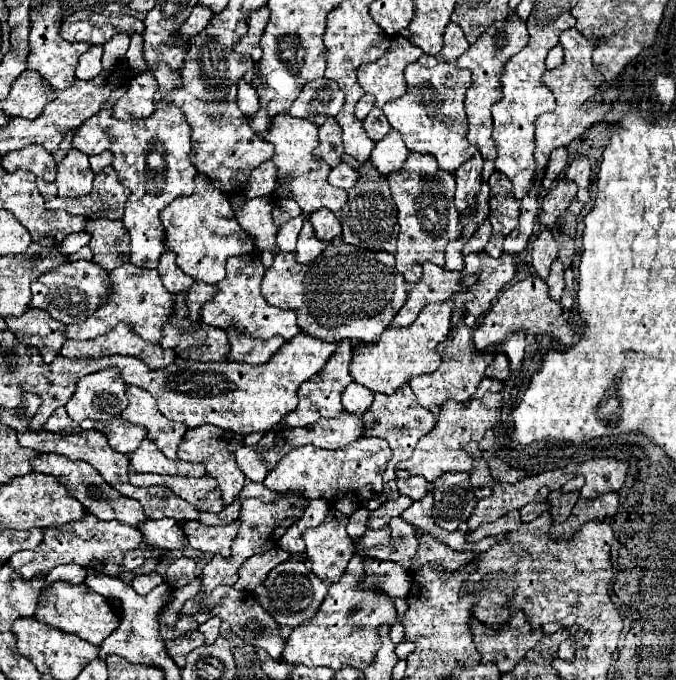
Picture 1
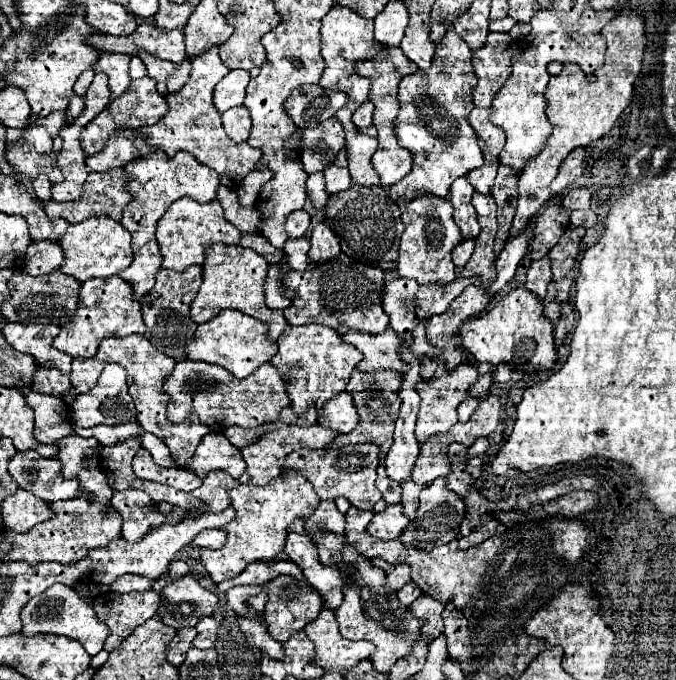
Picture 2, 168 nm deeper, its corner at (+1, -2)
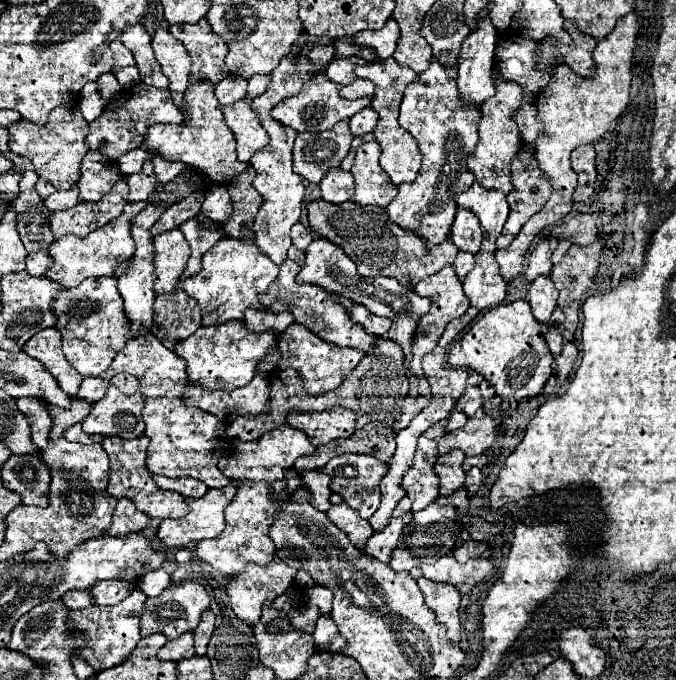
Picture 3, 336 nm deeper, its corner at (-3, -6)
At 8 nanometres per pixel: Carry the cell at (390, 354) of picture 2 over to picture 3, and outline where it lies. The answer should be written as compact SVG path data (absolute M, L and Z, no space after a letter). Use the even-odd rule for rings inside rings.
M287 259L281 267L279 267L279 275L277 279L267 287L265 293L259 295L259 303L273 311L273 313L283 313L283 311L291 311L295 315L295 321L305 325L309 331L313 331L317 337L321 337L323 341L329 341L329 343L335 343L339 347L353 347L353 349L359 349L363 353L369 353L373 351L375 347L375 341L377 337L365 333L365 329L359 325L359 323L353 323L353 319L349 319L349 307L341 301L341 299L335 299L333 295L329 295L327 291L323 291L321 287L317 285L299 285L295 281L295 275L301 267Z

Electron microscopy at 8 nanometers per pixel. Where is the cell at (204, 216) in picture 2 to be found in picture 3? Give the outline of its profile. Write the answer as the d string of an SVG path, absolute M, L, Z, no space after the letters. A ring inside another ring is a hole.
M173 229L173 231L157 235L153 239L153 247L155 247L153 265L157 275L153 291L155 295L173 293L185 269L185 263L189 259L189 243L183 237L181 229Z

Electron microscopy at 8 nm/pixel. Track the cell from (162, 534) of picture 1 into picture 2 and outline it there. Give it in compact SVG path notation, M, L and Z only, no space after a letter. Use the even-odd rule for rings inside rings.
M115 491L111 505L123 517L123 537L127 541L143 539L149 531L165 523L165 515L157 511L149 495L143 491Z

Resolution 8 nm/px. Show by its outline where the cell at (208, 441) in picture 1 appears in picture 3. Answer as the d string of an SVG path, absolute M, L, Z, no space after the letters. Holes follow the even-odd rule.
M231 483L223 489L209 489L207 495L203 495L201 499L185 499L189 505L189 513L181 519L163 519L159 529L157 529L157 539L163 543L163 547L175 549L175 547L185 547L189 543L197 543L203 539L213 539L217 535L221 535L221 531L225 529L225 507L229 505L229 499L233 499L237 491L237 485Z

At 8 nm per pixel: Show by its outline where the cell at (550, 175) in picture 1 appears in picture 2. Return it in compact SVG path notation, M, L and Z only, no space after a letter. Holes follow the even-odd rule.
M577 147L577 149L573 149L573 151L567 155L567 159L565 159L565 161L561 163L561 167L559 167L557 177L555 177L553 183L551 183L551 189L553 189L555 193L559 193L559 191L563 191L565 187L569 187L569 185L581 175L583 157L585 157L585 149L583 149L583 147Z

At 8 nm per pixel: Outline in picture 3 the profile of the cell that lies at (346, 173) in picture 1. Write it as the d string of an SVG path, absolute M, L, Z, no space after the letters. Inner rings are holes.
M335 167L333 171L329 171L319 183L319 187L321 187L323 199L329 203L345 203L345 201L351 201L355 195L353 173L341 167Z

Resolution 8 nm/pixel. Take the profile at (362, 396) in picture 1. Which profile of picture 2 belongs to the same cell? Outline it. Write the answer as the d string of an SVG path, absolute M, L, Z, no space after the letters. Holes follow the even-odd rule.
M343 391L337 397L329 399L329 403L325 403L321 417L317 419L319 425L329 427L337 433L349 433L355 429L355 425L359 423L359 415L357 415L357 407L353 403L353 397Z

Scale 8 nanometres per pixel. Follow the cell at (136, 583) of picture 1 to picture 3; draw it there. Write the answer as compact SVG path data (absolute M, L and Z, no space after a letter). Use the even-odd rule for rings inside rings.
M113 579L113 581L105 581L105 583L95 583L87 591L93 595L95 605L117 605L131 593L131 585L125 581Z

